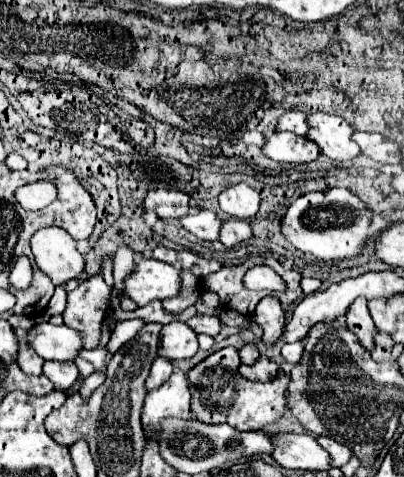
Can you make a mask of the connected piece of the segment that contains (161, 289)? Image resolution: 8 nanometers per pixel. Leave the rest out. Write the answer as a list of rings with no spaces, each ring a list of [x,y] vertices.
[[[140,258],[136,268],[124,278],[124,294],[138,306],[152,300],[166,300],[176,296],[180,288],[180,270],[154,258]]]

